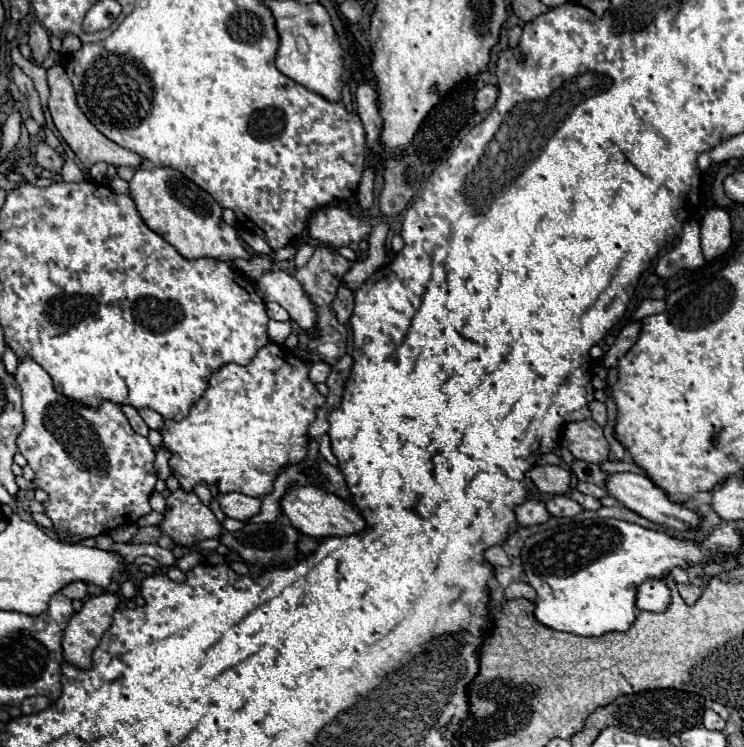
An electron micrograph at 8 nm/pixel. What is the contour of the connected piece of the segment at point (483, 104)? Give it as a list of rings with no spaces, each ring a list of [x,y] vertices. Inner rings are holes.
[[[486,84],[486,86],[482,86],[482,88],[478,90],[476,100],[474,100],[474,108],[476,108],[478,112],[490,110],[492,104],[496,102],[496,98],[498,98],[498,88],[496,88],[494,84]]]

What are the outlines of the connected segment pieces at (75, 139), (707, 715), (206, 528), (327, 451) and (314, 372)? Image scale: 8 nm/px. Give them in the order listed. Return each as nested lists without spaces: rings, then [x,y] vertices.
[[[52,66],[48,70],[48,86],[50,86],[50,100],[48,100],[48,110],[50,116],[58,128],[58,132],[62,134],[62,138],[66,140],[66,144],[74,150],[74,154],[80,158],[80,162],[84,162],[88,168],[94,166],[96,162],[106,162],[112,166],[130,166],[130,168],[140,168],[140,164],[144,162],[144,158],[136,152],[130,152],[122,146],[118,146],[116,142],[108,140],[104,134],[98,132],[98,128],[84,116],[84,112],[80,112],[78,104],[76,104],[76,94],[72,88],[70,78],[66,76],[62,66]]]
[[[706,710],[706,712],[704,712],[704,726],[706,726],[708,730],[724,730],[726,722],[724,722],[714,710]]]
[[[178,488],[166,500],[168,508],[164,512],[162,532],[174,538],[180,546],[192,546],[206,538],[220,536],[220,522],[214,512],[194,494]]]
[[[328,434],[322,435],[319,440],[319,454],[331,465],[336,467],[338,466],[338,460],[331,450],[330,438]]]
[[[314,362],[312,368],[310,368],[310,380],[312,380],[314,384],[326,382],[328,374],[330,374],[330,366],[328,366],[326,362]]]

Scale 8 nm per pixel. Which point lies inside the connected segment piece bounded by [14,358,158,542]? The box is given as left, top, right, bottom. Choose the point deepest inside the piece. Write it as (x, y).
(98, 473)

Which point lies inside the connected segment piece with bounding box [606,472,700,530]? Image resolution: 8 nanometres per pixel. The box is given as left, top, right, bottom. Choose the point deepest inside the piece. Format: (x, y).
(637, 492)

